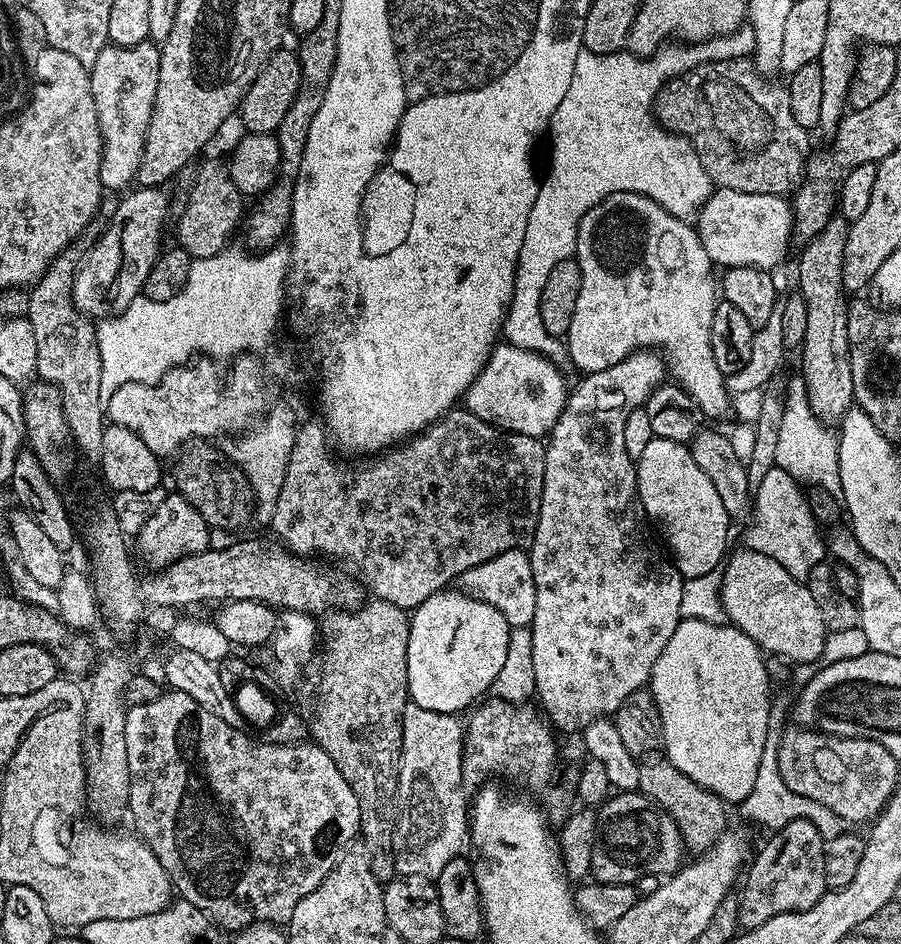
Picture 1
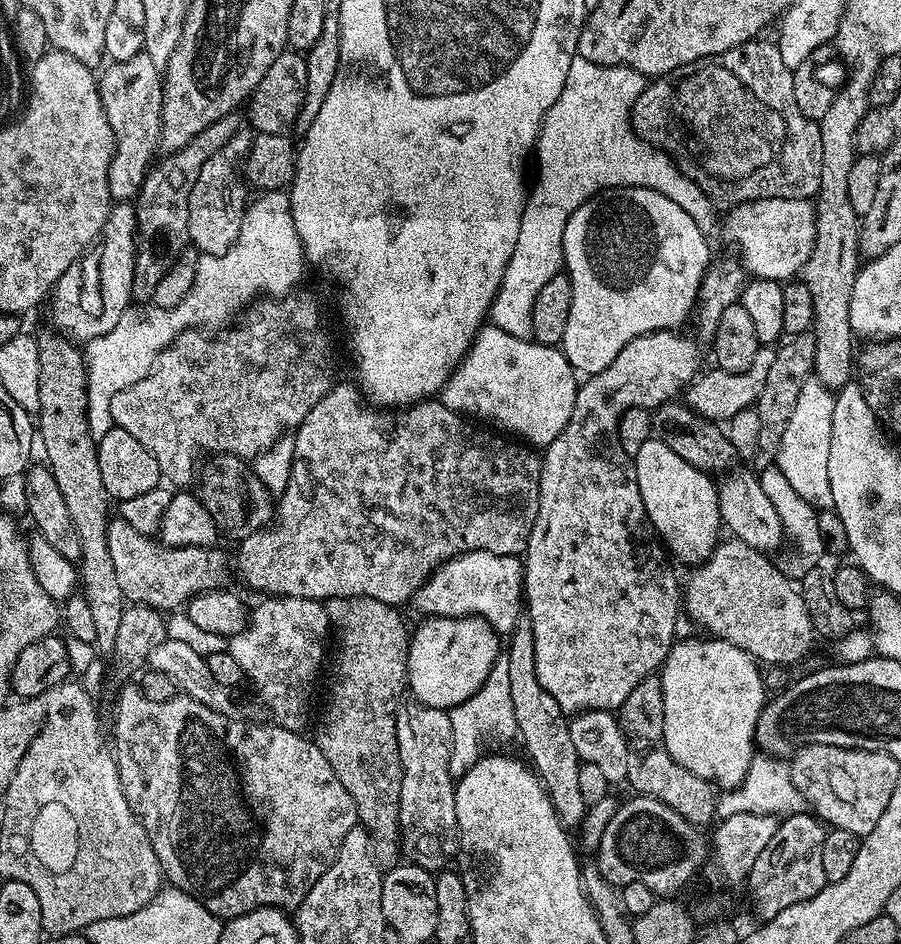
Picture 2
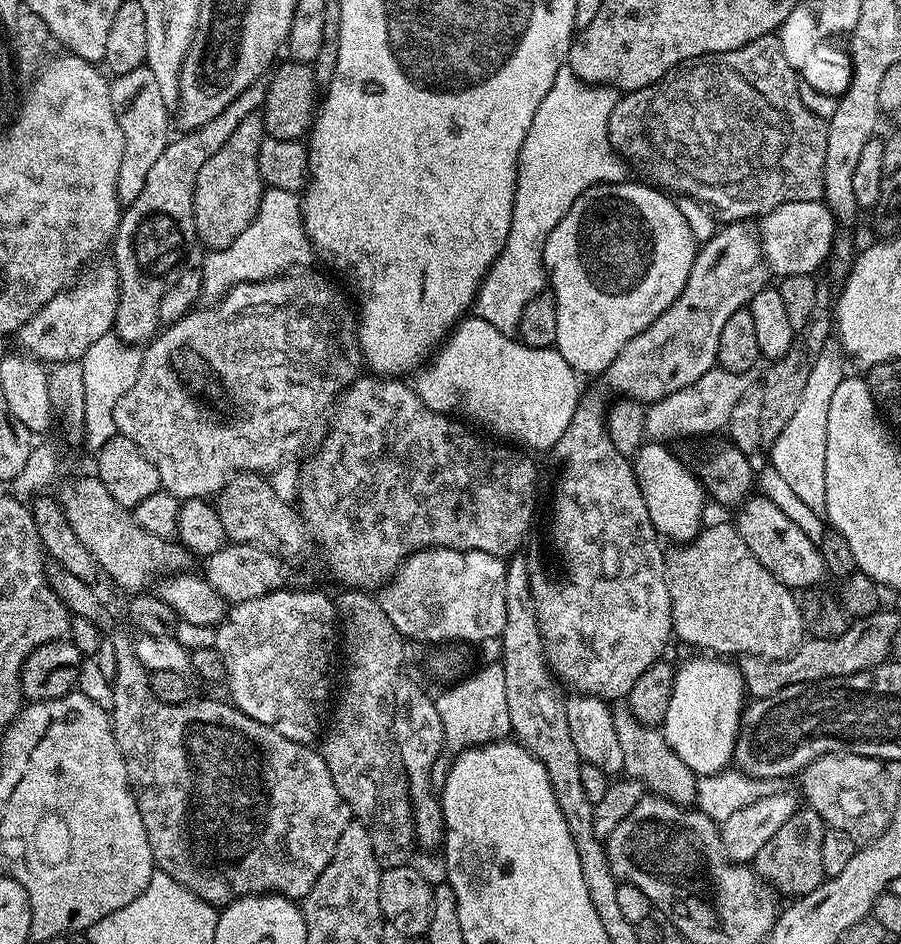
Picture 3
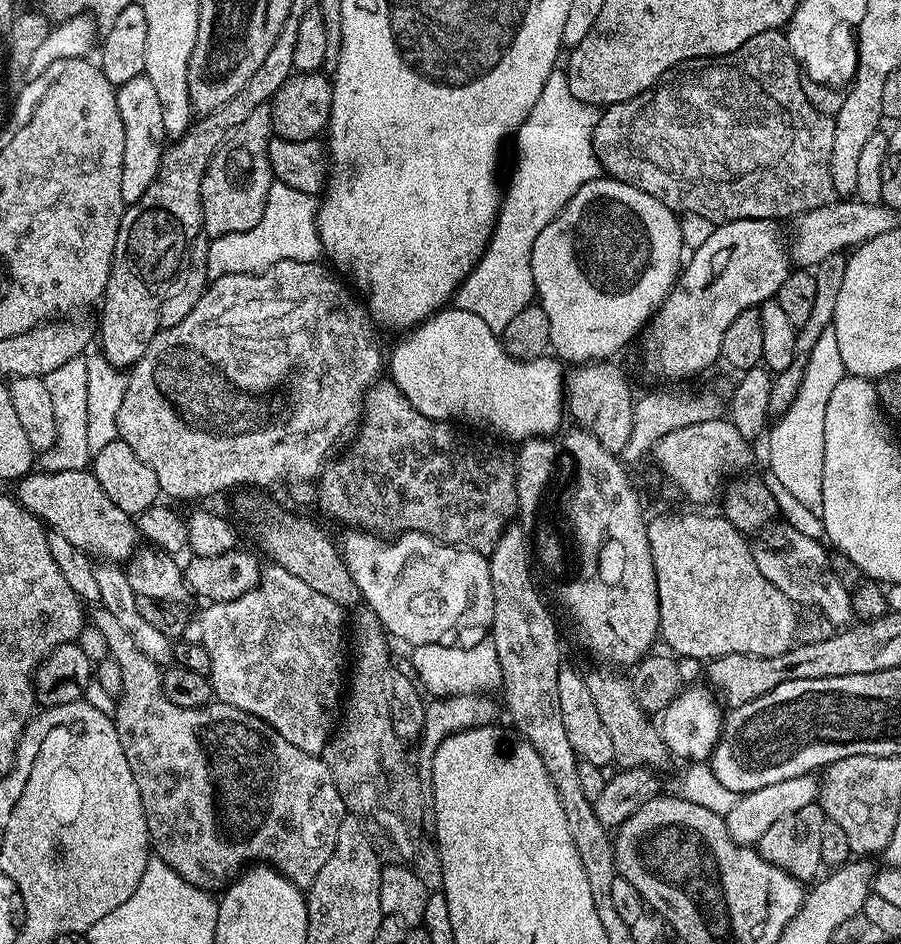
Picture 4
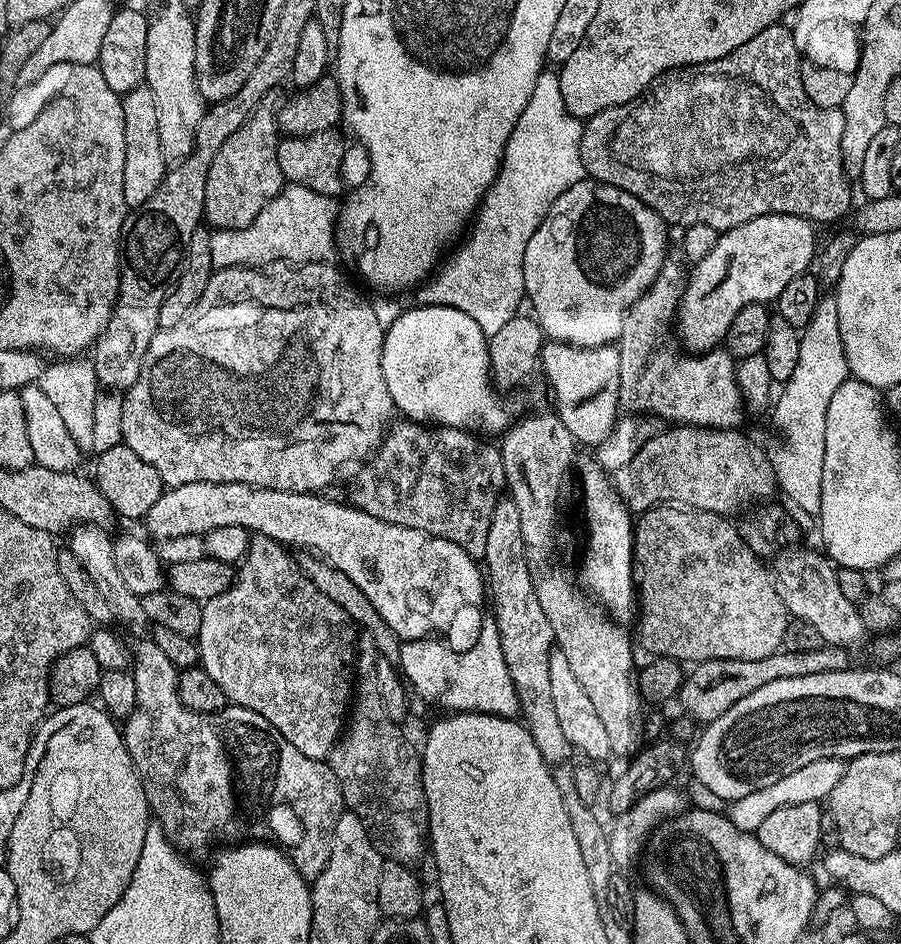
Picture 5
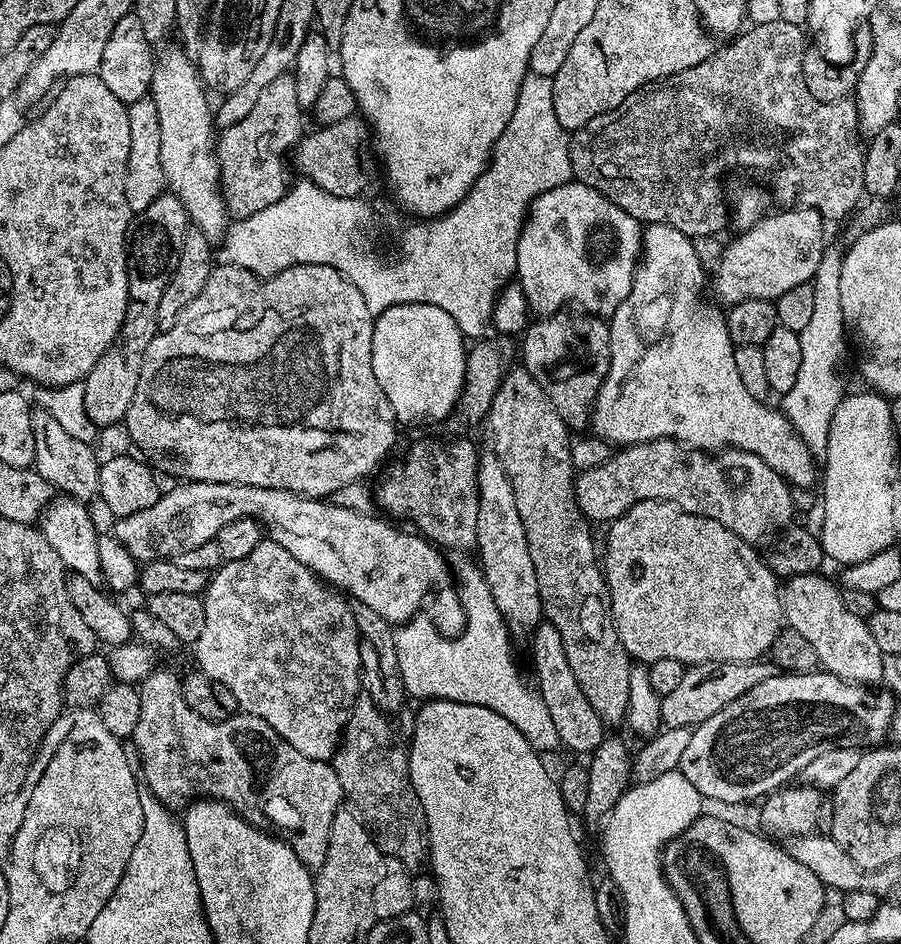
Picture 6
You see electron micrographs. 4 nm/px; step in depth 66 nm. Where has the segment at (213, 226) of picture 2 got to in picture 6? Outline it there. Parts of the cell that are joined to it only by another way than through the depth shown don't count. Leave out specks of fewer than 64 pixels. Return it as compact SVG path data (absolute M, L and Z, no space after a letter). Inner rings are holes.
M289 74L270 82L270 86L262 90L257 104L246 118L242 118L242 122L234 122L234 126L219 133L215 153L220 163L220 190L224 194L229 217L258 214L258 210L274 206L274 202L288 192L290 153L305 135L304 116L306 112L298 102L298 89Z

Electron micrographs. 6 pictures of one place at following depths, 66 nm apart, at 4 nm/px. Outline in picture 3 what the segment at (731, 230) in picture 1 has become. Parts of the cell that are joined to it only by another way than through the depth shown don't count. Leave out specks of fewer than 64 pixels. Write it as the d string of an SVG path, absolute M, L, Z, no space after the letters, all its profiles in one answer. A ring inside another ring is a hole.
M823 199L810 202L786 202L764 213L759 224L758 232L762 237L764 260L768 263L769 269L775 275L777 272L777 277L780 278L790 274L810 276L819 273L818 270L823 264L825 267L838 235L836 229L838 221Z

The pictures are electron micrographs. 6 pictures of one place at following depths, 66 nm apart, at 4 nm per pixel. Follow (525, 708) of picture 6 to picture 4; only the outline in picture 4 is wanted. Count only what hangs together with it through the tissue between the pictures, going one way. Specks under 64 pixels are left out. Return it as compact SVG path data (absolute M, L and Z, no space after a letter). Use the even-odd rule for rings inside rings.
M480 638L472 648L449 646L447 643L418 645L411 649L412 668L419 687L429 697L492 694L501 687L498 650L494 650L491 639Z

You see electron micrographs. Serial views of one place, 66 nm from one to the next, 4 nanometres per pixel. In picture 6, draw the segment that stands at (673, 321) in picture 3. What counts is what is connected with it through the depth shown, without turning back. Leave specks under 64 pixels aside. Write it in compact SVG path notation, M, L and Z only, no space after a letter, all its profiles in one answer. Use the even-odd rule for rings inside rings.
M786 208L776 210L773 216L761 216L756 223L747 225L741 236L724 244L724 252L710 276L711 295L713 292L724 306L750 298L775 302L786 290L809 283L818 262L822 262L824 227L824 217L809 208Z

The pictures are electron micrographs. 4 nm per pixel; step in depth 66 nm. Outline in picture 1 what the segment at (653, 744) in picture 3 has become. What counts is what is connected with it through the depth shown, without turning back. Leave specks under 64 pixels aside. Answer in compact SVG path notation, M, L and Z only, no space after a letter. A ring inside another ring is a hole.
M652 758L641 763L639 791L666 814L670 814L670 818L674 818L684 839L684 847L689 853L706 852L729 827L730 821L724 813L725 801L710 789L698 786L694 778L686 778L686 774L682 774L682 770L678 770L678 766L674 766L666 758Z

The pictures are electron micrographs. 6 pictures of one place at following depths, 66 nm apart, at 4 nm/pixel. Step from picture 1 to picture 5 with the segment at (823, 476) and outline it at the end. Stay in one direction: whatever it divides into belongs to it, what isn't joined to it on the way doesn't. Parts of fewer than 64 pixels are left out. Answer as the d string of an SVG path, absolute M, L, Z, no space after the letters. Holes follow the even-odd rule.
M822 298L818 302L818 310L814 310L814 318L800 333L800 345L798 346L798 367L790 378L783 381L781 390L774 400L771 409L772 420L780 431L781 444L776 452L771 453L772 469L776 475L777 489L782 493L788 504L799 506L806 510L806 514L819 517L822 510L822 466L826 458L826 409L830 407L830 398L834 398L834 390L842 386L844 380L849 379L848 363L846 362L846 350L842 346L842 330L838 330L838 306L835 299Z

